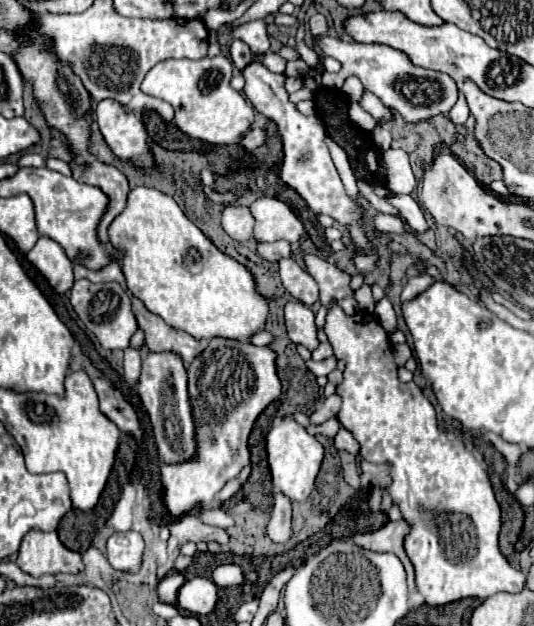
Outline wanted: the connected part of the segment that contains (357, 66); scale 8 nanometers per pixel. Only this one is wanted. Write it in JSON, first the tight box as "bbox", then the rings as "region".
{"bbox":[316,37,458,123],"region":[[[334,37],[316,39],[320,51],[328,57],[334,57],[342,63],[340,75],[322,77],[326,87],[340,89],[344,79],[356,75],[366,91],[372,91],[388,109],[400,113],[406,123],[420,123],[440,113],[448,113],[458,99],[458,87],[454,79],[446,73],[432,69],[422,69],[414,65],[402,51],[390,49],[388,45],[364,45],[364,43],[344,43]]]}

